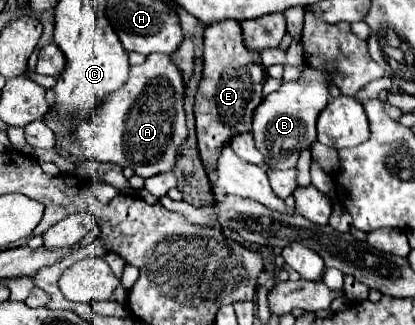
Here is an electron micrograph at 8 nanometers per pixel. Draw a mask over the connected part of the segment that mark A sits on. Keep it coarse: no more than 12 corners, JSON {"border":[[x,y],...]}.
{"border":[[164,54],[56,146],[76,158],[170,172],[186,142],[182,72]]}

